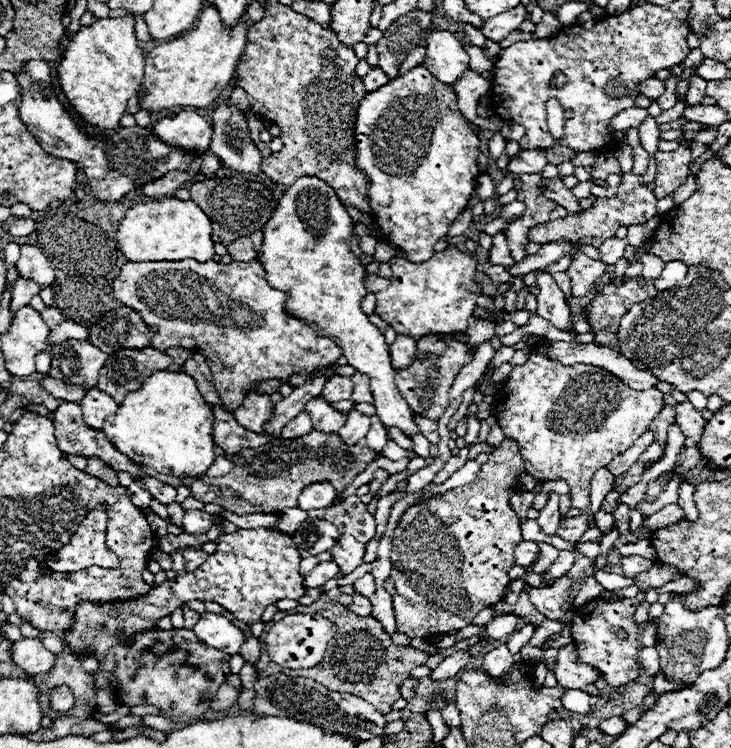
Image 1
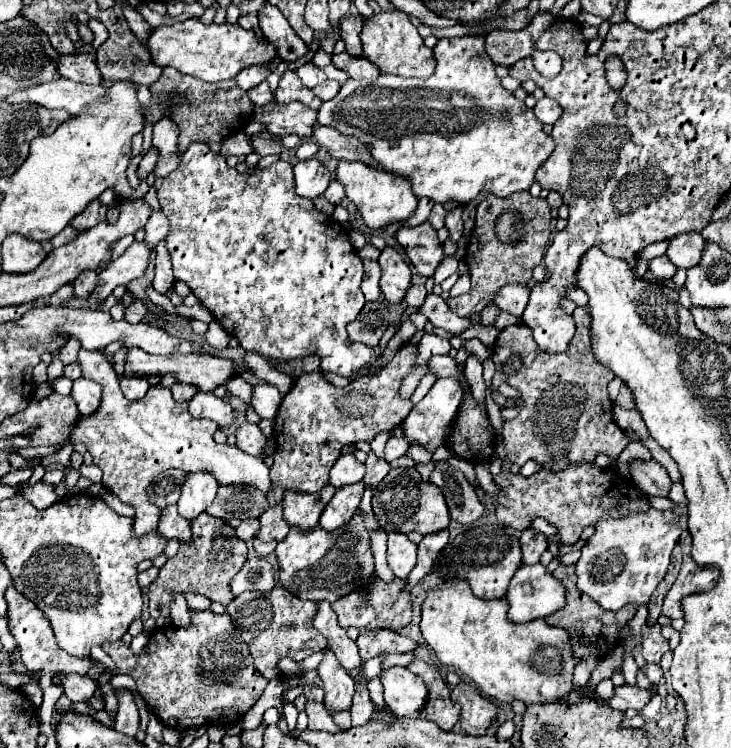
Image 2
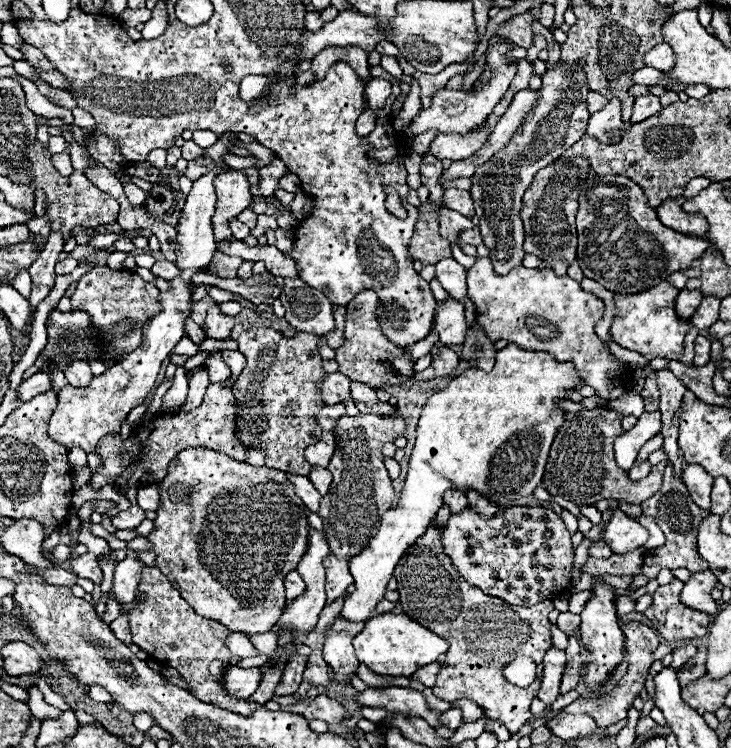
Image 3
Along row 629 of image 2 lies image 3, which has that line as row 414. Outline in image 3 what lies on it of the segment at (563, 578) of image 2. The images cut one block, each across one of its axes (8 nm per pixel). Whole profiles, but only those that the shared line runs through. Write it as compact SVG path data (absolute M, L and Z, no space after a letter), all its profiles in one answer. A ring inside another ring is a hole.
M594 408L594 410L580 410L580 412L566 412L562 428L558 428L546 472L544 472L544 488L552 496L562 496L566 500L576 502L578 506L592 506L598 500L614 498L620 502L640 504L654 496L662 485L663 474L667 462L652 466L650 476L642 478L642 482L632 482L624 470L620 470L614 462L612 444L616 436L620 436L622 414Z

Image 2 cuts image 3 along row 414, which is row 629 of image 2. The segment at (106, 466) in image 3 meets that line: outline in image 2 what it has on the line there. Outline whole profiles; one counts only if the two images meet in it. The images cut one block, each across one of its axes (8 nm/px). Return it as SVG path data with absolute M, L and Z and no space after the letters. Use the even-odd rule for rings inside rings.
M192 610L192 626L154 628L148 636L146 646L140 650L140 654L134 654L130 646L124 644L122 640L104 642L102 648L114 658L118 674L128 674L134 678L136 688L146 700L152 714L158 716L158 720L164 726L170 726L178 732L186 732L198 726L210 726L210 724L228 726L238 722L254 706L254 702L260 698L260 694L268 686L268 680L254 668L248 646L242 642L228 614L218 616L208 610L202 610L202 612Z

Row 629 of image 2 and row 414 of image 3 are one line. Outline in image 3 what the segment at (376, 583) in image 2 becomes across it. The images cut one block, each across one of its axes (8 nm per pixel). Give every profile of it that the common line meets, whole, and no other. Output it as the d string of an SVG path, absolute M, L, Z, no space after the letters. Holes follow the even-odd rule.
M398 412L390 416L378 414L358 414L358 416L342 416L336 422L334 436L336 448L334 456L328 464L334 480L328 494L320 504L320 518L324 522L324 534L330 544L330 550L340 560L352 560L358 556L372 536L376 536L380 526L380 516L394 506L394 488L392 480L384 468L382 446L386 442L394 442L398 436L406 432L406 418Z

